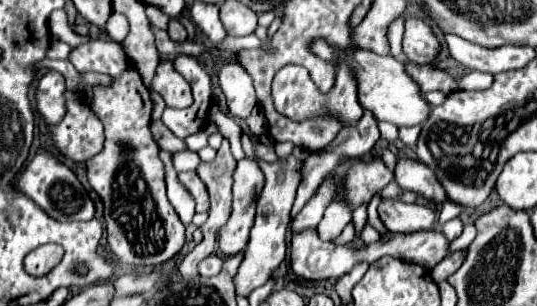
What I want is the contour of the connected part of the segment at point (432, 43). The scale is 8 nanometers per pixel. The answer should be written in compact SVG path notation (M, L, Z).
M405 17L405 33L403 33L405 57L417 65L429 65L437 59L439 51L441 43L433 35L429 23L419 17Z

